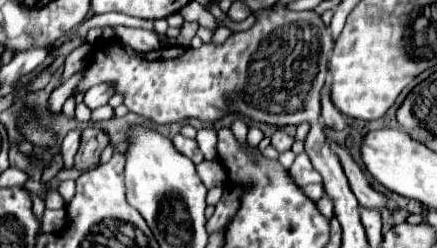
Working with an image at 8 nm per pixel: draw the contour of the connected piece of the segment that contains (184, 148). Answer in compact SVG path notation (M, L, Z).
M179 132L179 134L173 136L173 144L175 144L175 148L177 148L181 154L185 154L187 158L191 158L193 164L199 164L199 162L203 160L203 154L201 154L201 150L199 150L199 146L197 146L197 142L195 142L193 138L187 138L187 136L183 136L183 134Z

